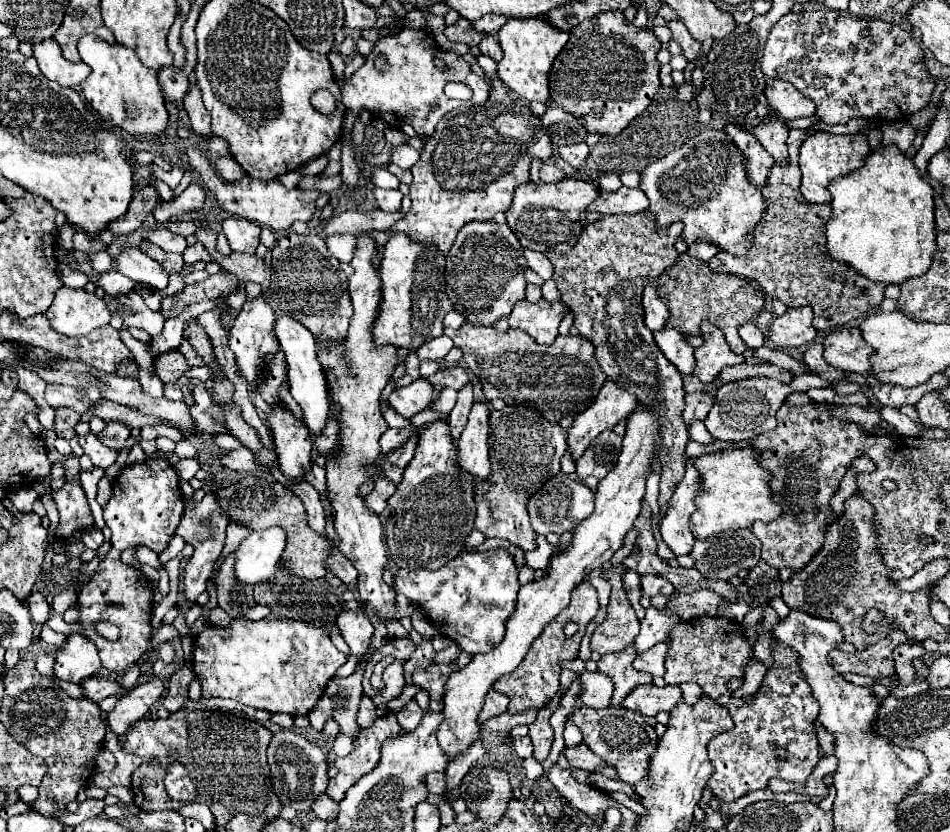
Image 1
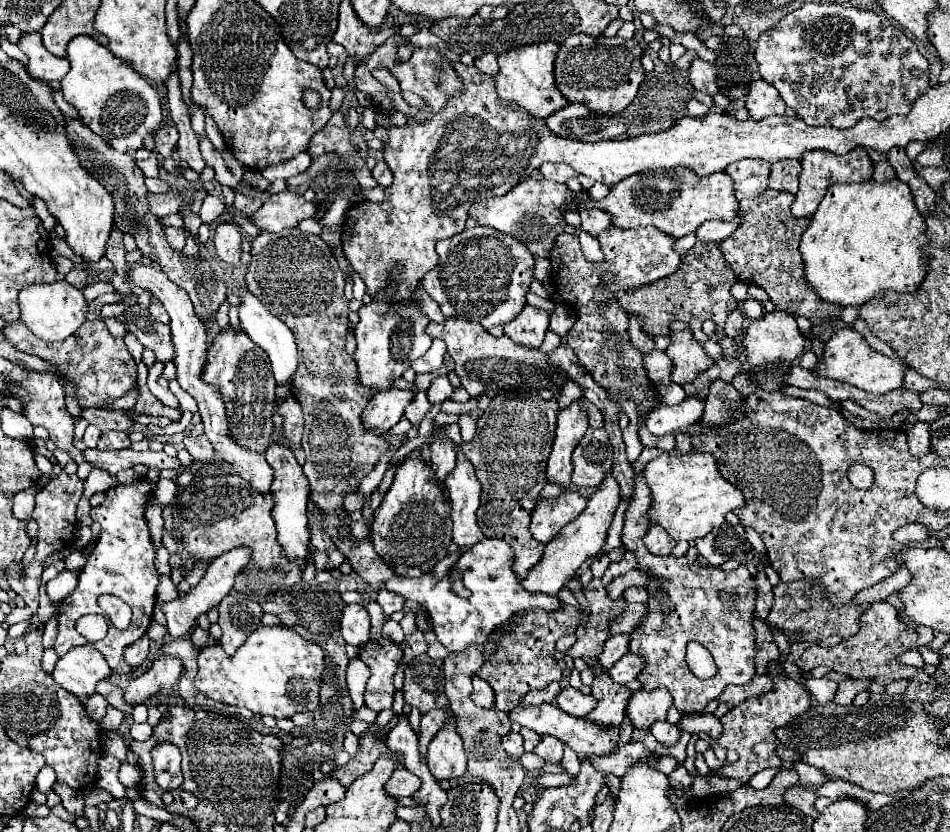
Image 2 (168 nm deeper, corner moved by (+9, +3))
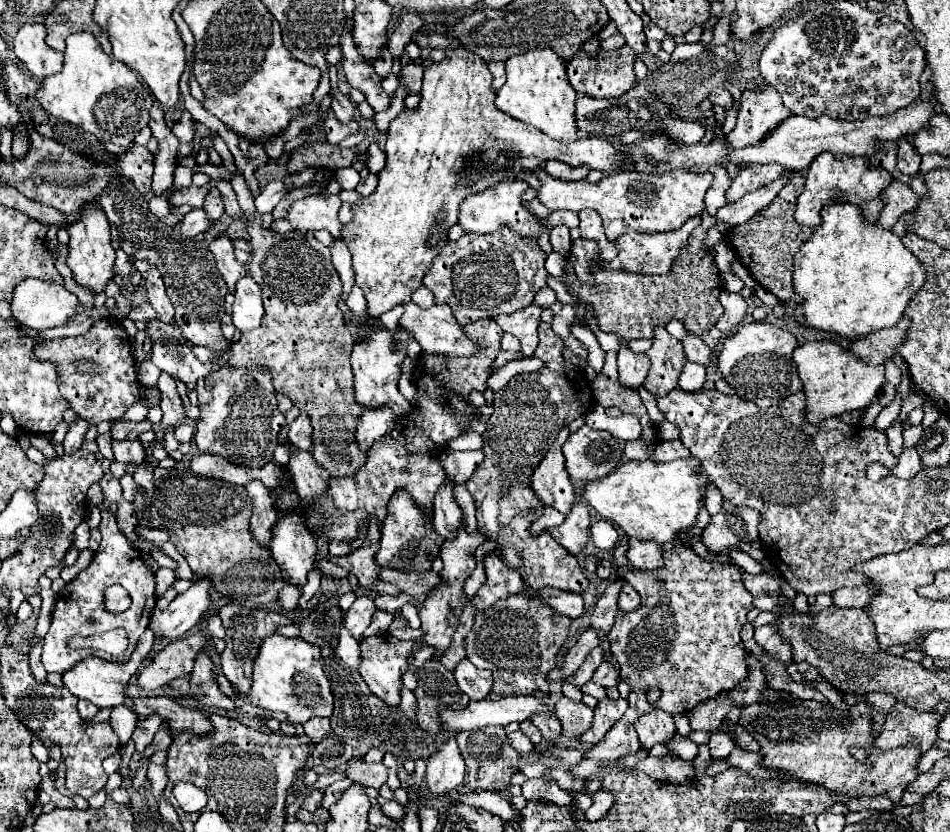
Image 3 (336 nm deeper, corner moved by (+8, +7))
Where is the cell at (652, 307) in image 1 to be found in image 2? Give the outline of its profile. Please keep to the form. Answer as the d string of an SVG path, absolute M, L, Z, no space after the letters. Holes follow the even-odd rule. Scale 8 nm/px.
M629 318L628 333L631 344L637 346L637 350L641 350L641 354L649 354L653 350L653 338L647 336L643 330L641 330L641 324L635 318Z

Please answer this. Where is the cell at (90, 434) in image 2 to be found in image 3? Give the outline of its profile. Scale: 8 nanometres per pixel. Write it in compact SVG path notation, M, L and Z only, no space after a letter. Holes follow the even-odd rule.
M106 432L106 434L98 434L98 438L96 438L98 452L100 452L104 458L108 458L108 460L112 460L112 458L114 458L114 454L112 454L112 450L110 450L110 442L112 442L110 432Z

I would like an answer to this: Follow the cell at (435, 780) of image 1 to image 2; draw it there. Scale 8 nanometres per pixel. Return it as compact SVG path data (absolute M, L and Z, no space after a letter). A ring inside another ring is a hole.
M401 768L393 772L393 778L389 778L389 786L385 786L385 790L389 790L389 794L393 796L411 796L419 790L419 786L421 780L407 772L405 768Z

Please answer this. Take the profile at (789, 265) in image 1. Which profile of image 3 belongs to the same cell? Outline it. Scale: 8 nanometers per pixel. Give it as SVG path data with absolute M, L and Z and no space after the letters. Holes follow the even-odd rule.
M776 196L768 208L762 210L762 214L754 216L750 222L732 228L726 234L726 240L730 248L734 250L738 262L752 274L752 278L766 290L770 290L774 296L778 296L784 302L796 302L800 304L802 298L794 290L792 282L792 270L794 270L794 254L800 250L802 242L812 234L808 226L800 226L794 220L796 206L792 202L782 200Z

